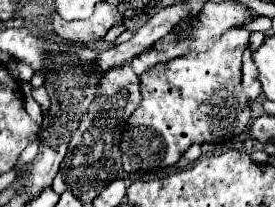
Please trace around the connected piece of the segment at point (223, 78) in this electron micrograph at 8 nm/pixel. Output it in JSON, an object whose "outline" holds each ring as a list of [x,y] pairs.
{"outline":[[[233,28],[225,32],[207,52],[187,52],[175,60],[153,66],[153,70],[141,74],[141,92],[143,100],[139,108],[131,114],[127,122],[127,132],[121,140],[123,152],[123,170],[127,174],[135,172],[151,172],[159,168],[173,166],[185,150],[199,142],[223,142],[235,134],[241,134],[251,120],[251,112],[247,108],[247,96],[241,90],[241,56],[249,44],[251,30]]]}

